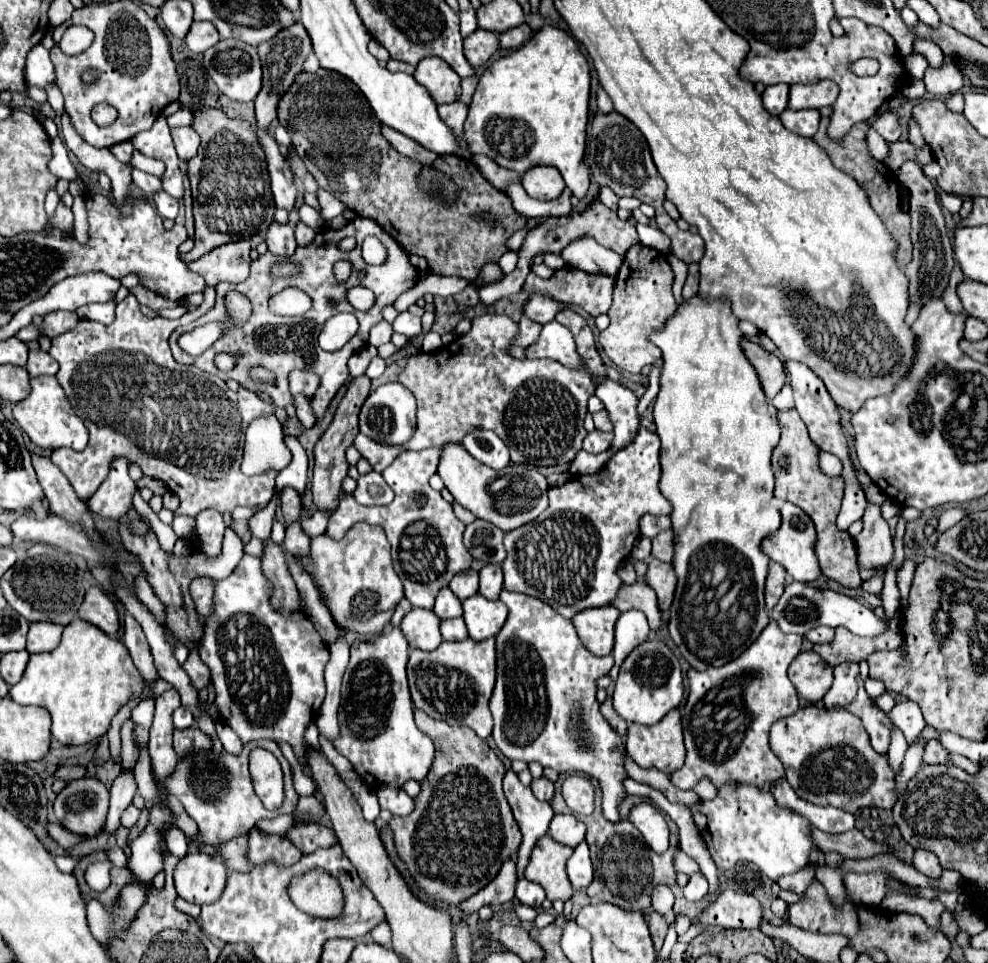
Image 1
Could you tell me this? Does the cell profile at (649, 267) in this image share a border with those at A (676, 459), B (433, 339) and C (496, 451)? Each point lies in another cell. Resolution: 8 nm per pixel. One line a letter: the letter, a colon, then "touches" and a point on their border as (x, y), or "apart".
A: touches (659, 328)
B: apart
C: apart

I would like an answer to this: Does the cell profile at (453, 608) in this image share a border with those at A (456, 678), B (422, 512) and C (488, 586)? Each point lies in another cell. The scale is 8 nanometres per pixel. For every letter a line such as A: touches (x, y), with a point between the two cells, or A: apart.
A: apart
B: touches (437, 594)
C: apart

